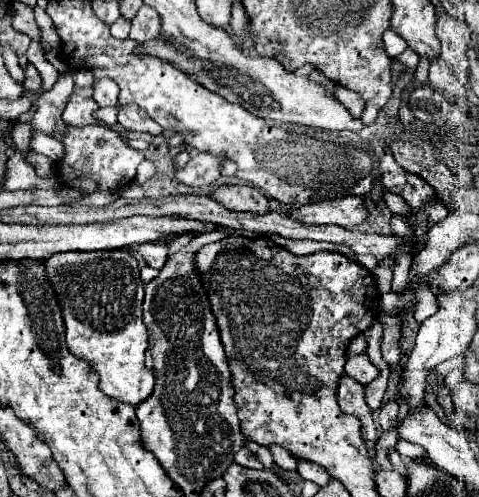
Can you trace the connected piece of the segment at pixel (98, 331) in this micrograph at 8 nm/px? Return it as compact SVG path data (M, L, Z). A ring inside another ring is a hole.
M60 252L46 260L46 274L54 284L58 302L62 306L68 350L94 366L94 370L100 374L100 390L108 394L108 398L120 400L130 406L138 406L138 402L144 402L154 390L154 374L144 364L144 352L148 348L148 330L142 322L144 282L140 280L140 268L132 252Z

